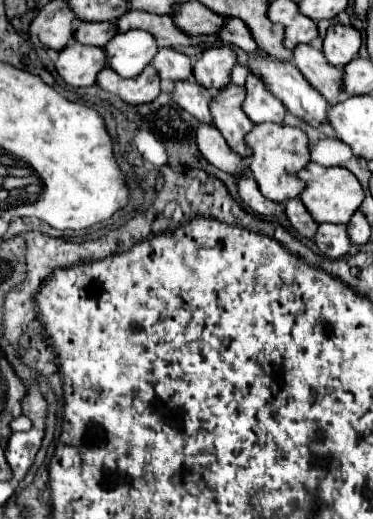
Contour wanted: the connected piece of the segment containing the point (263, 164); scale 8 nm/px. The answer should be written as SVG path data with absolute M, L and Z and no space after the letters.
M277 123L255 125L253 131L247 135L247 145L253 149L251 171L263 197L277 203L285 203L287 199L295 199L303 191L303 181L299 181L297 173L311 159L309 159L309 139L299 127Z

